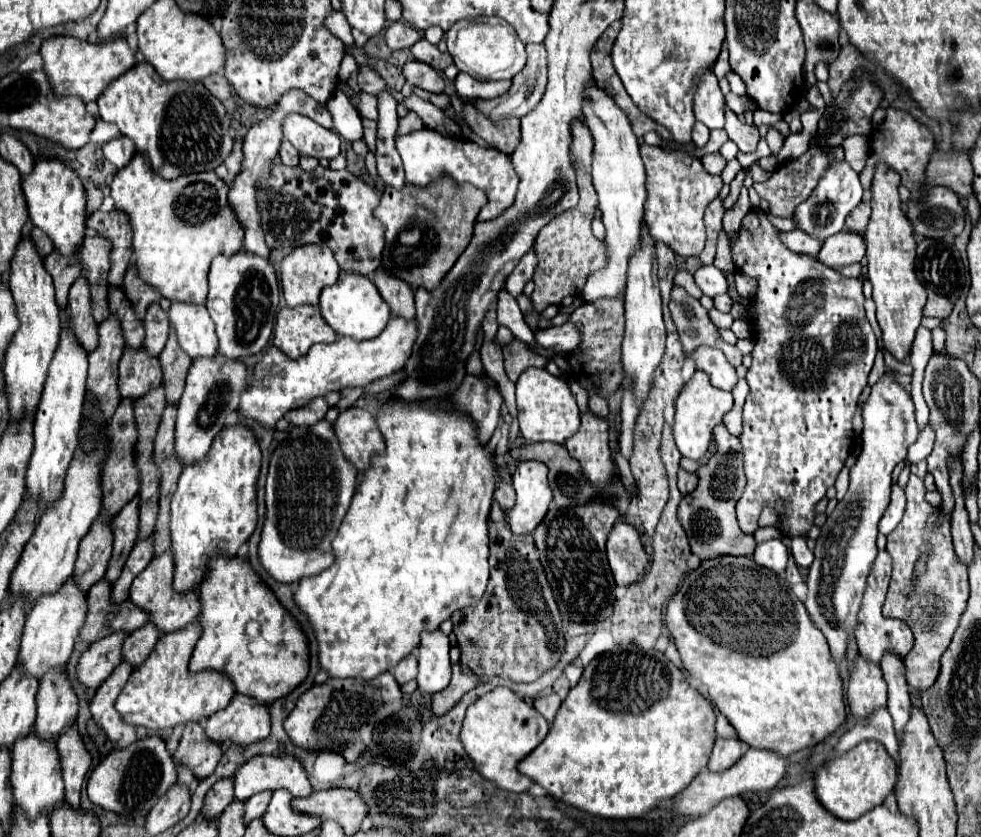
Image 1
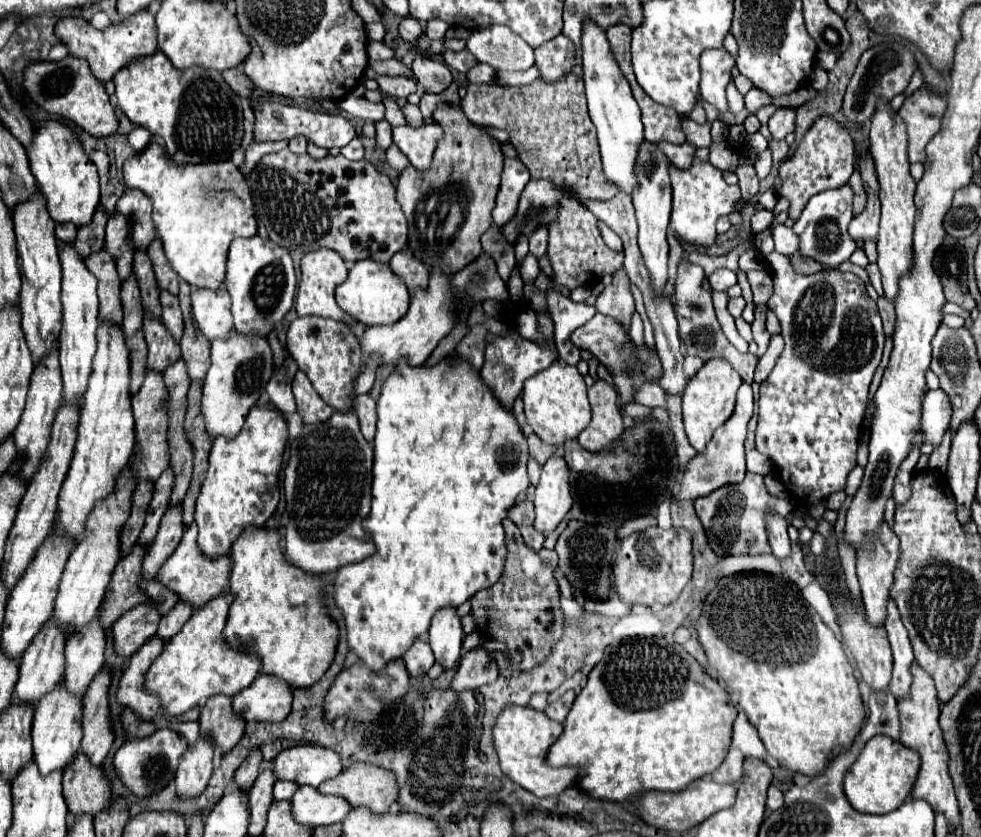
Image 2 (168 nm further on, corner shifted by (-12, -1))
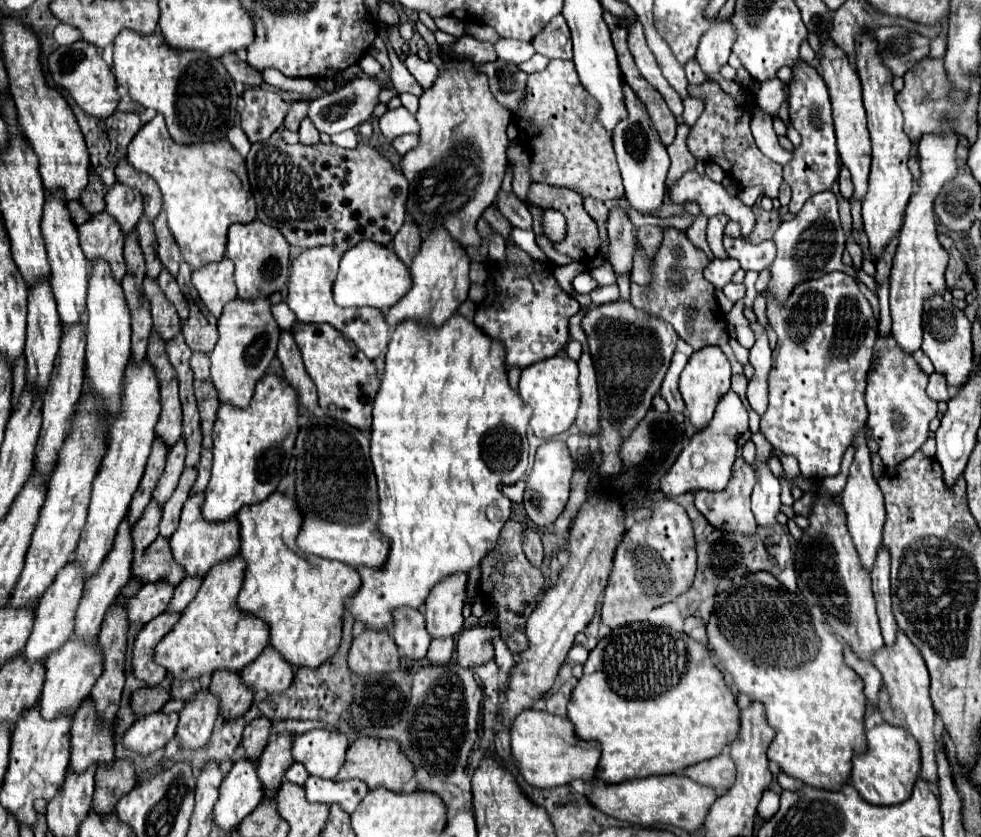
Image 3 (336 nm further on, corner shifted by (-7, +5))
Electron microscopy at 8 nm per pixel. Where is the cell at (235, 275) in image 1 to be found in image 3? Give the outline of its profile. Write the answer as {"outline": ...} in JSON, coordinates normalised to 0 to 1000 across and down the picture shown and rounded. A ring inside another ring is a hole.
{"outline":[[[258,263],[254,268],[238,268],[233,272],[229,306],[240,315],[238,332],[242,342],[242,356],[262,358],[291,346],[295,335],[295,292],[286,282],[286,277],[282,277],[282,272],[276,272],[264,263]]]}

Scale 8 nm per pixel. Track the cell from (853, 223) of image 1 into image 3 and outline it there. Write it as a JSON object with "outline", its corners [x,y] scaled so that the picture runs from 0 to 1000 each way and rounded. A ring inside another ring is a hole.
{"outline":[[[857,201],[857,208],[855,208],[855,227],[857,227],[857,234],[861,239],[865,239],[870,234],[870,220],[867,220],[867,210],[865,210],[865,203],[863,201]]]}

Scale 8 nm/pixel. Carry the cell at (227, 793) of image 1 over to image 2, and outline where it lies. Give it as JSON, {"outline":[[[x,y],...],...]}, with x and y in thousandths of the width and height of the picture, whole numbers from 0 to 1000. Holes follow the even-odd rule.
{"outline":[[[259,894],[253,906],[249,908],[249,913],[243,918],[241,922],[241,937],[245,944],[255,944],[255,939],[259,937],[261,927],[263,927],[263,920],[265,920],[265,910],[267,910],[267,898],[265,894]]]}

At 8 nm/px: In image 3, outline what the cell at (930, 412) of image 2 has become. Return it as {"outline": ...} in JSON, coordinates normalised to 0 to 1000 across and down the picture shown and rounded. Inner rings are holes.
{"outline":[[[955,444],[947,449],[945,473],[947,473],[951,480],[965,480],[965,478],[969,476],[969,471],[967,471],[967,466],[965,466],[963,449],[959,449],[959,447],[955,447]]]}

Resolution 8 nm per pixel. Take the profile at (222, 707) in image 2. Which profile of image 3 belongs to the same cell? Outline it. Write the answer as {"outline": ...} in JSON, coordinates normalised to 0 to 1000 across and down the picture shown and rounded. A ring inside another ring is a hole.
{"outline":[[[221,800],[215,810],[213,827],[223,834],[223,851],[229,860],[248,855],[258,836],[256,822],[246,815],[246,808],[242,803]]]}

